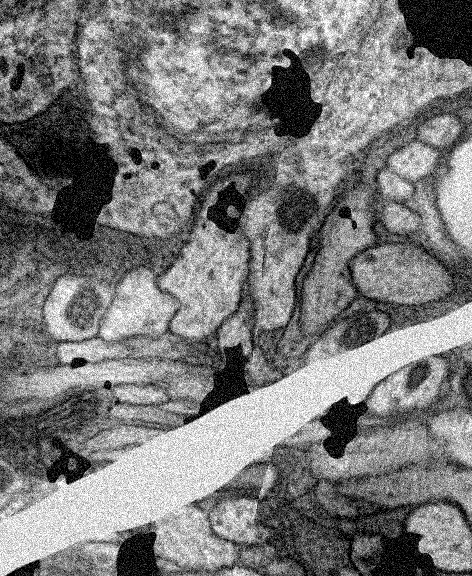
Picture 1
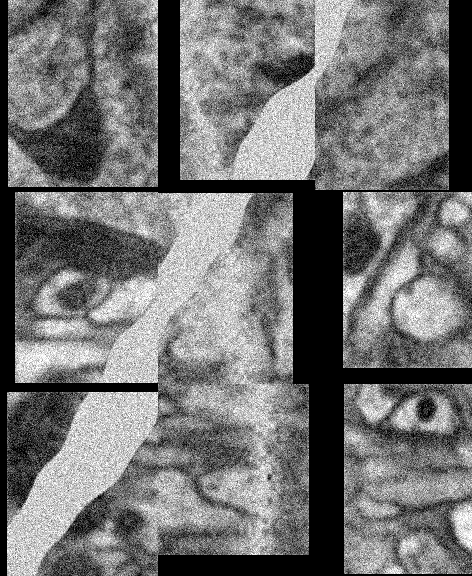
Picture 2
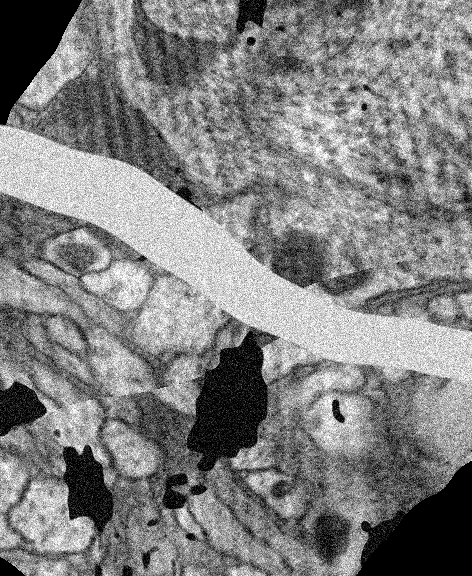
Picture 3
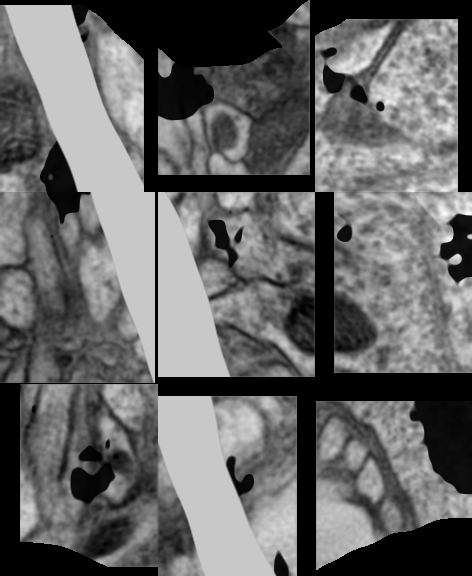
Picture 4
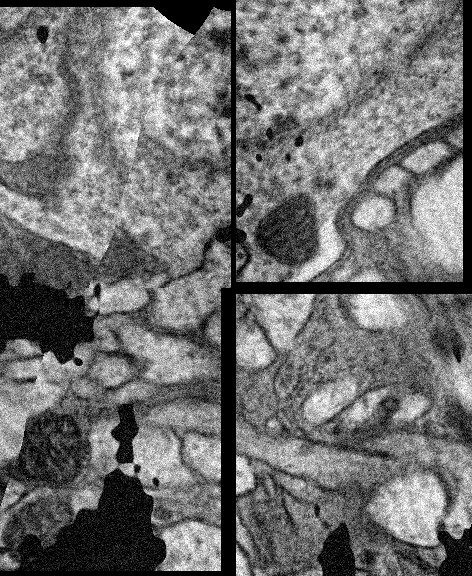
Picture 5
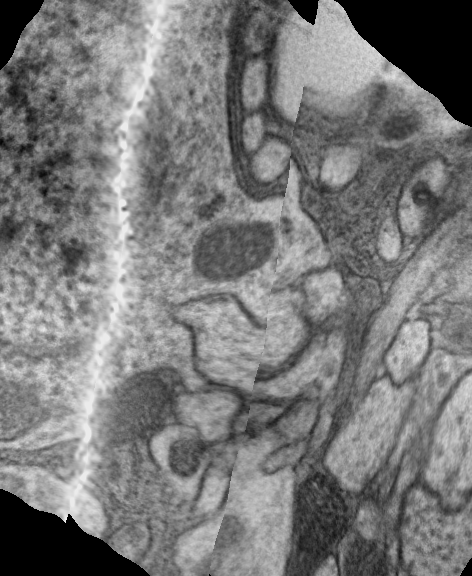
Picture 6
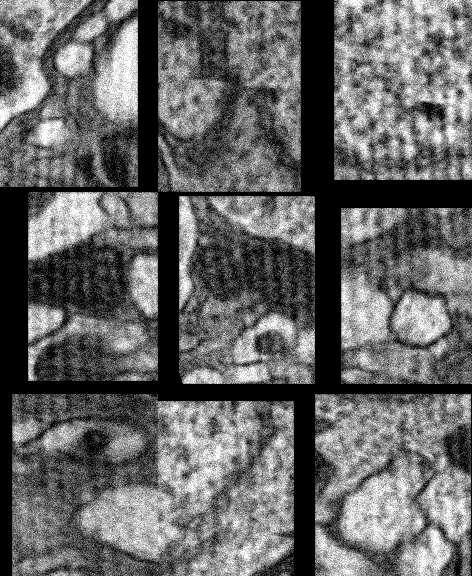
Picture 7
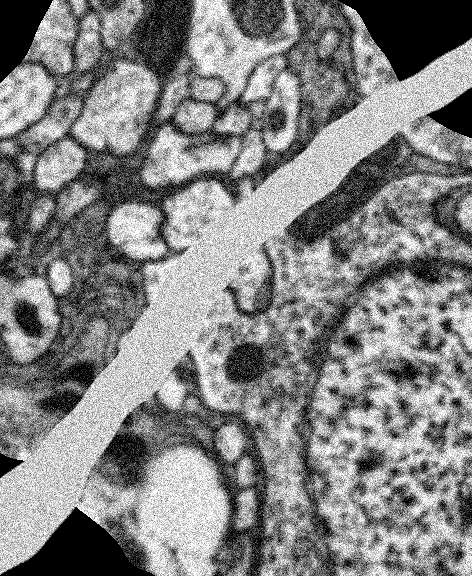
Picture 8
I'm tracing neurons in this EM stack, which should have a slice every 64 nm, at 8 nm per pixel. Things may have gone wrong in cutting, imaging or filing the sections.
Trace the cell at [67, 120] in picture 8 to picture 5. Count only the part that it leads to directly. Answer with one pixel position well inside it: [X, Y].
[207, 502]

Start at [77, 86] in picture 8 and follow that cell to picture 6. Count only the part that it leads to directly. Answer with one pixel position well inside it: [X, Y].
[387, 486]

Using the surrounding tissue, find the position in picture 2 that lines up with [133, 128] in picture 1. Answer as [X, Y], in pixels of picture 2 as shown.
[144, 119]

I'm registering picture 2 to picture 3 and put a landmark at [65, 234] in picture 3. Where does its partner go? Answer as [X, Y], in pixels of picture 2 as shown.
[46, 285]

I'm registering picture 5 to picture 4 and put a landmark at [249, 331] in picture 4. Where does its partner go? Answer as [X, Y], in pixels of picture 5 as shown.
[308, 311]

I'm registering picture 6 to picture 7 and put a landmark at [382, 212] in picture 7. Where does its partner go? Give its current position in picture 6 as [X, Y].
[325, 366]

